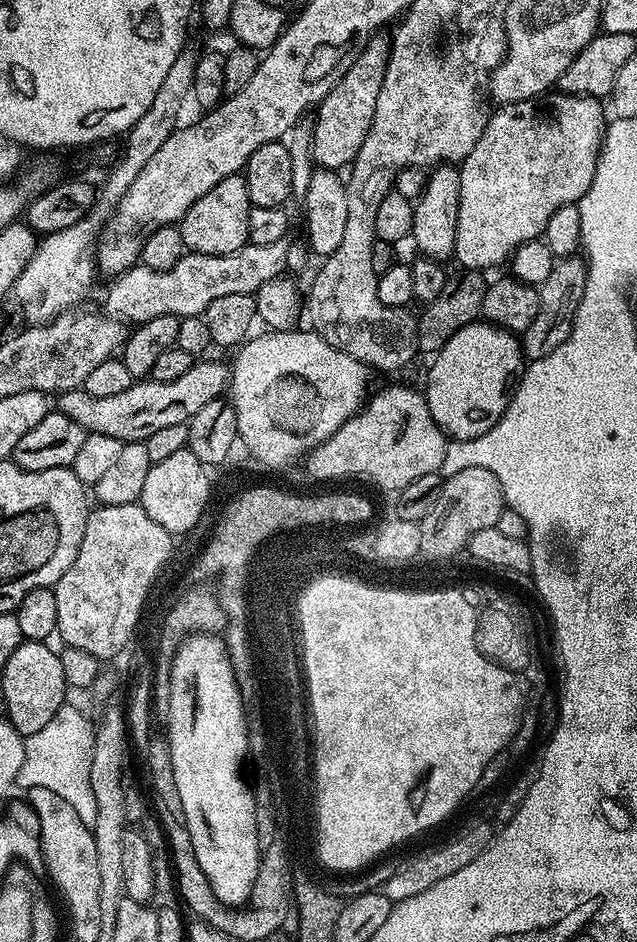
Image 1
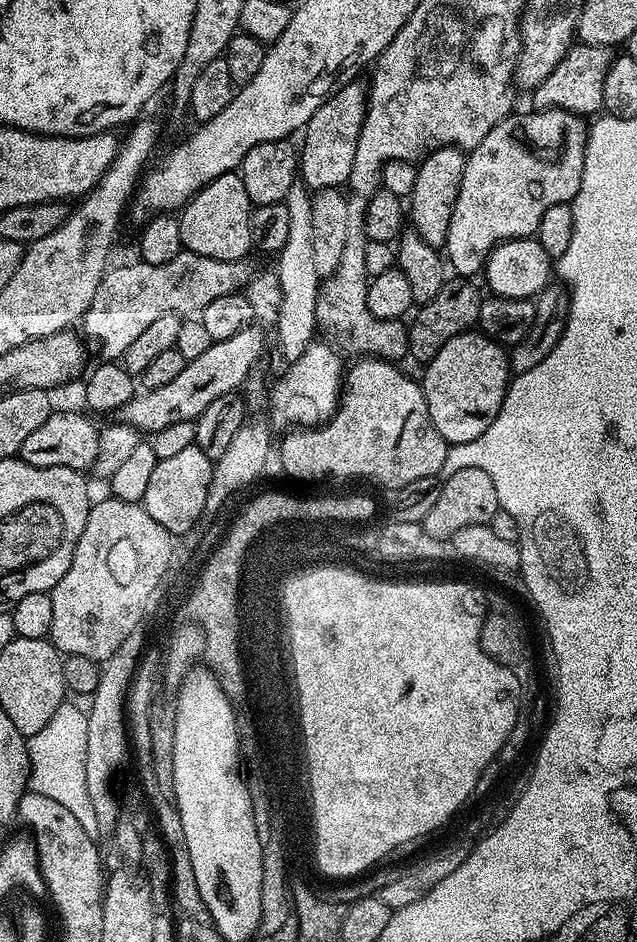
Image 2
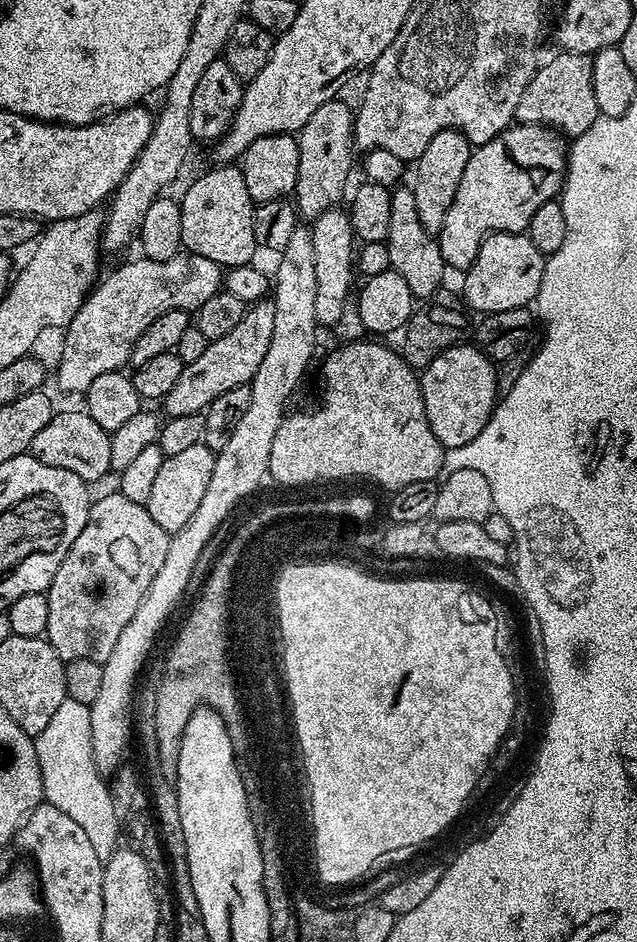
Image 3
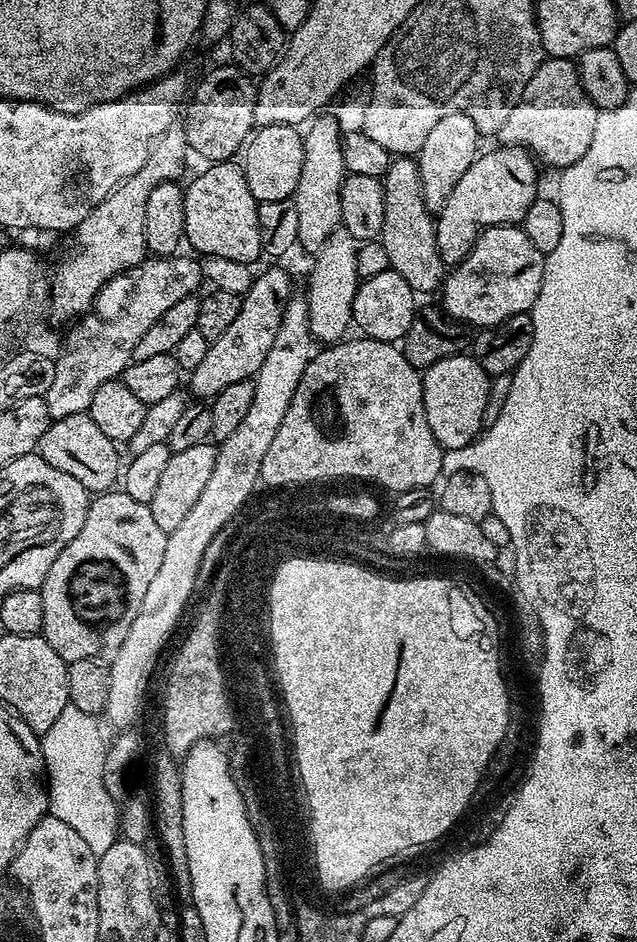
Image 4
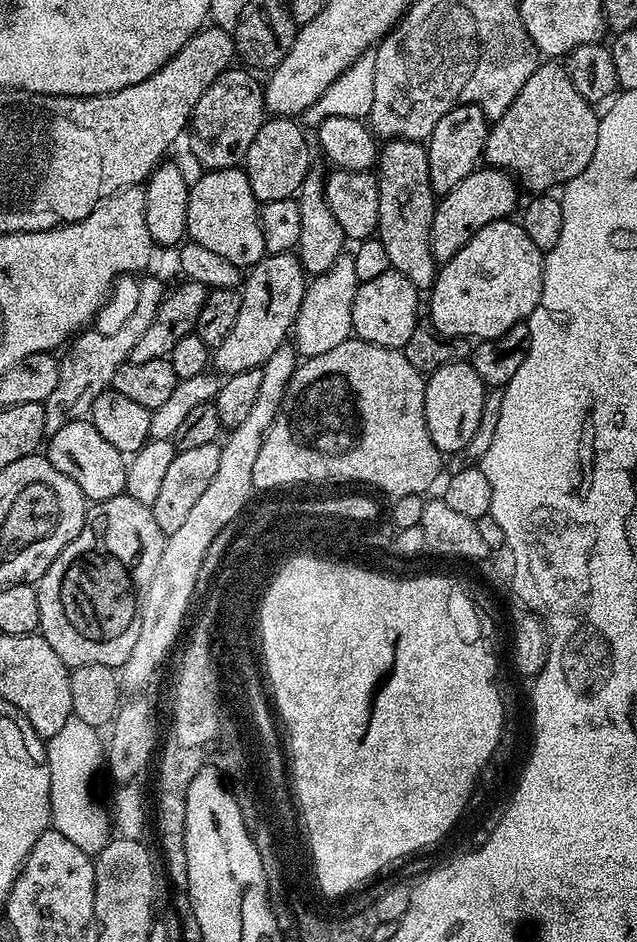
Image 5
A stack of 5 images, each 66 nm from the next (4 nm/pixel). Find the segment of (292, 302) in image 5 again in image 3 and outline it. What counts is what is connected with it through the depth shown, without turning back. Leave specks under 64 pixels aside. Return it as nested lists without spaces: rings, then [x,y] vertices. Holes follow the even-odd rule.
[[[271,299],[257,300],[245,311],[242,322],[230,330],[230,334],[211,341],[206,351],[194,362],[184,366],[174,390],[166,397],[168,416],[181,416],[204,412],[218,398],[218,394],[226,394],[226,390],[234,390],[234,386],[251,385],[254,374],[258,374],[258,365],[266,350],[270,350],[270,338],[274,335],[274,306]]]

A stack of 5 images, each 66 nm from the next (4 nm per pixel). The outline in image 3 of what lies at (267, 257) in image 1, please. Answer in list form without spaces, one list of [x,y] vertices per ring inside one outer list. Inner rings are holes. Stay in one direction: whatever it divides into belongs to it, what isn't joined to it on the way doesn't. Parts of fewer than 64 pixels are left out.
[[[181,254],[166,262],[137,258],[101,279],[84,299],[84,305],[63,329],[64,349],[56,380],[68,392],[83,394],[90,382],[107,372],[121,371],[132,359],[134,342],[166,310],[195,310],[222,288],[219,264],[191,254]]]

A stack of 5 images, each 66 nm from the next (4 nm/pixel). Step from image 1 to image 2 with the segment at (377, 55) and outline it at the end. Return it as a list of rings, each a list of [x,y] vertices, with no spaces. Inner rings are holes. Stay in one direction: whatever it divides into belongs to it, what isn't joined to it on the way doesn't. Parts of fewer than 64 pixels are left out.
[[[353,82],[336,89],[328,101],[308,119],[302,129],[304,145],[298,148],[298,176],[309,190],[340,188],[347,185],[350,170],[354,167],[354,150],[358,150],[358,134],[368,109],[368,90],[360,82]]]

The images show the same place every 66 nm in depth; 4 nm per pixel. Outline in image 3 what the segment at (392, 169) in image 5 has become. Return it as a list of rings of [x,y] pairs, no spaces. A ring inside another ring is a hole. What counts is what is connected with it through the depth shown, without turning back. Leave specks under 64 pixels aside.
[[[397,186],[391,189],[390,198],[390,234],[387,246],[390,254],[390,269],[402,274],[406,286],[410,286],[410,294],[417,301],[424,302],[441,291],[446,273],[446,265],[442,258],[442,250],[437,237],[432,236],[422,226],[418,218],[418,206],[415,205],[414,194],[411,187]]]

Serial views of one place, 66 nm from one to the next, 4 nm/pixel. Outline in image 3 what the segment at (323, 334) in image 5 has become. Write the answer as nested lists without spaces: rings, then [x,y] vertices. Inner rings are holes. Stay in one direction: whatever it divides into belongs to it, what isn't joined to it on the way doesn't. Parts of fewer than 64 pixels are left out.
[[[337,206],[326,210],[316,221],[311,223],[312,241],[314,242],[314,314],[317,325],[335,326],[339,324],[346,311],[344,303],[348,300],[348,287],[354,275],[354,237],[352,235],[352,217],[343,207]]]

